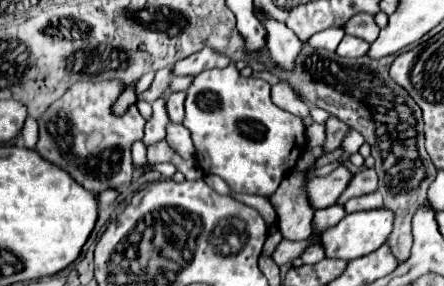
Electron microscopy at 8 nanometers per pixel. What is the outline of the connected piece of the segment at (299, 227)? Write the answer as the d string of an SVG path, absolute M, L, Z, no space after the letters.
M291 174L269 196L279 218L277 228L285 240L307 240L311 236L311 218L315 210L307 204L307 200L303 200L303 196L299 196L303 180L303 174Z

